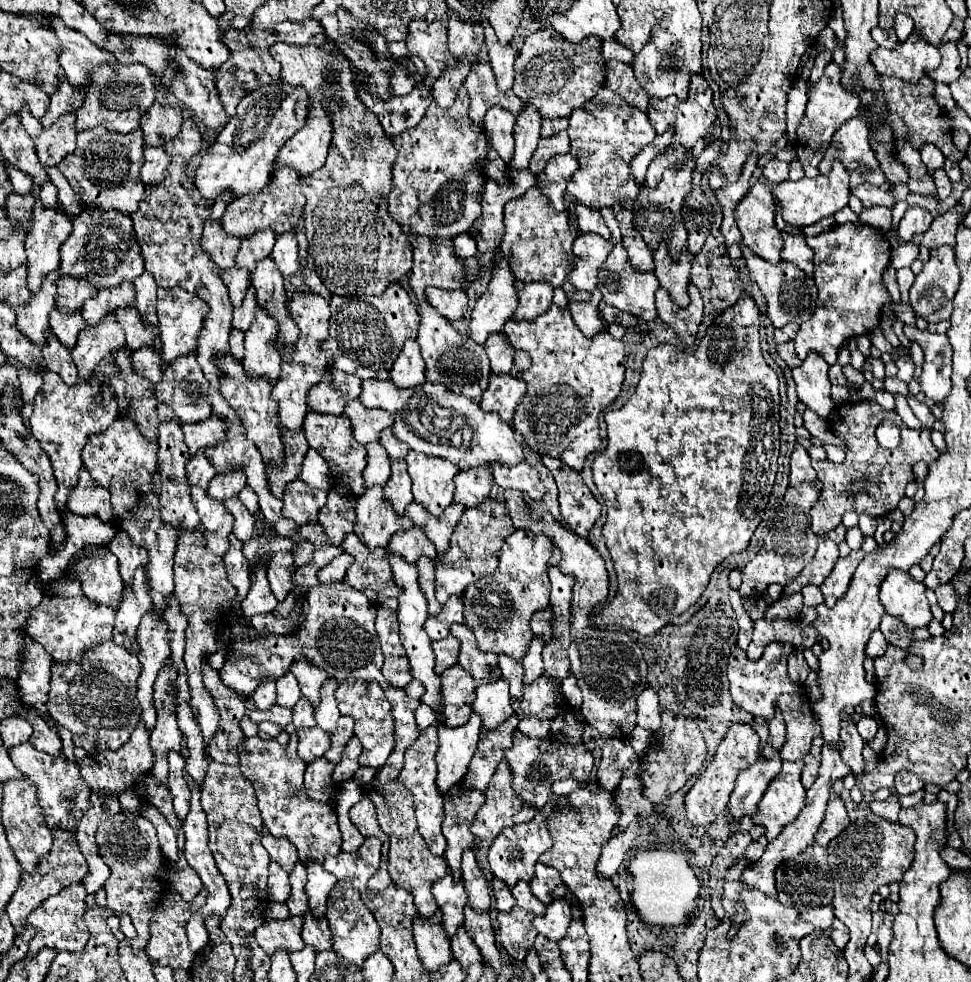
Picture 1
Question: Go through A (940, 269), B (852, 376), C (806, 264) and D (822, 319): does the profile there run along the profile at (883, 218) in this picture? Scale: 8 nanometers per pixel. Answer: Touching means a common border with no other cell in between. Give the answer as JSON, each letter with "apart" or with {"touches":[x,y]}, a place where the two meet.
{"A":"apart","B":"apart","C":"apart","D":{"touches":[872,226]}}

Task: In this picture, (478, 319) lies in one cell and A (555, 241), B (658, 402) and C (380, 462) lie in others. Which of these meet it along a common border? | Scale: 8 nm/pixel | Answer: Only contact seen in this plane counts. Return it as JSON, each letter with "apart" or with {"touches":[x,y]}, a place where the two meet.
{"A":{"touches":[508,266]},"B":"apart","C":"apart"}

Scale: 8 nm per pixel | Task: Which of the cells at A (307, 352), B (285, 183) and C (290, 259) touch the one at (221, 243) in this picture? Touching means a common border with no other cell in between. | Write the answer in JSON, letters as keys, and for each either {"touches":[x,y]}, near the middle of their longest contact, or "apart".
{"A":"apart","B":{"touches":[228,233]},"C":"apart"}

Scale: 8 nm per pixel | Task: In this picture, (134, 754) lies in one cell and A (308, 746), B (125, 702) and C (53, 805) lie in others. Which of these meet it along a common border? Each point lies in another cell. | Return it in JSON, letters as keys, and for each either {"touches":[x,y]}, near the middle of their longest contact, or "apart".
{"A":"apart","B":{"touches":[120,747]},"C":{"touches":[83,779]}}

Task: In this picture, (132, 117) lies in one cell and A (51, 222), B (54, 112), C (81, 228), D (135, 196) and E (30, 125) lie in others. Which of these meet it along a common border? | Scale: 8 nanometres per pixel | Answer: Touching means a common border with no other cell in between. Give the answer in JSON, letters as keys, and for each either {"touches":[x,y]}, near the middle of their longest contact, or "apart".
{"A":"apart","B":{"touches":[81,104]},"C":"apart","D":{"touches":[109,129]},"E":{"touches":[74,122]}}

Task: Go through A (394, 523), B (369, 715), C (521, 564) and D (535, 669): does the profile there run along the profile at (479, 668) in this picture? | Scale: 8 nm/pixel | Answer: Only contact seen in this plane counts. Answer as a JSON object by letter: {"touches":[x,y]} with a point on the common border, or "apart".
{"A":"apart","B":"apart","C":{"touches":[477,642]},"D":"apart"}

